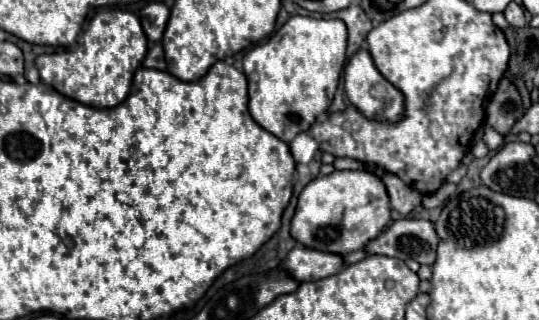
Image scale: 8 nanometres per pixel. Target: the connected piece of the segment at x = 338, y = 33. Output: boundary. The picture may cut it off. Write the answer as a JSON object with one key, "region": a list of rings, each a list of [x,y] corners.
{"region":[[[291,16],[267,42],[251,48],[243,58],[243,70],[249,82],[249,112],[253,120],[267,132],[275,134],[283,142],[291,142],[297,134],[309,130],[315,120],[327,112],[345,64],[347,48],[347,28],[343,20],[337,18],[311,18],[311,16]]]}

